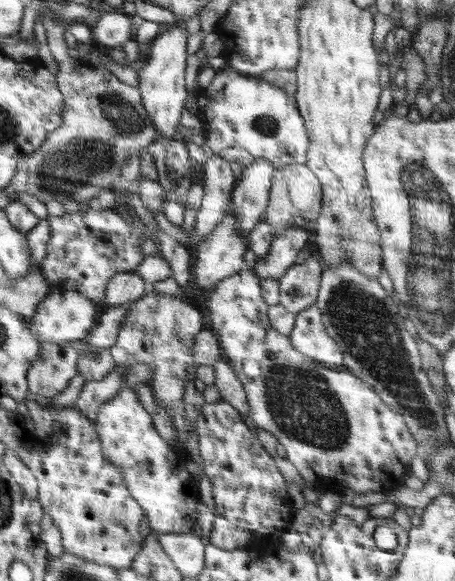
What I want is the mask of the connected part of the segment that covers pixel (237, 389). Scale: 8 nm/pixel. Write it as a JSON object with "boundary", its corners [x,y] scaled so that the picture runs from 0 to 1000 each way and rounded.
{"boundary":[[[484,611],[468,630],[475,644],[470,663],[479,668],[486,687],[501,690],[534,718],[547,714],[549,706],[538,670],[514,642],[510,630],[499,623],[497,614]]]}

